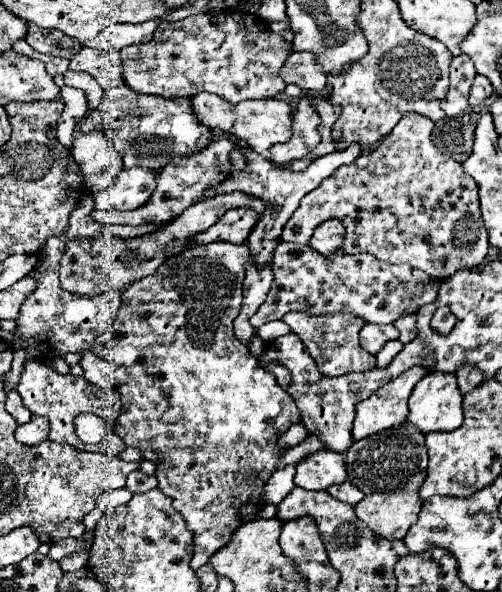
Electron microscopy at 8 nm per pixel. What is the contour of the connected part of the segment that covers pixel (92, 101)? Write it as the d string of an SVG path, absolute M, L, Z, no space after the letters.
M67 70L64 74L64 82L67 86L82 89L88 102L88 108L94 110L99 106L99 100L101 100L101 88L96 80L86 72L76 72Z

